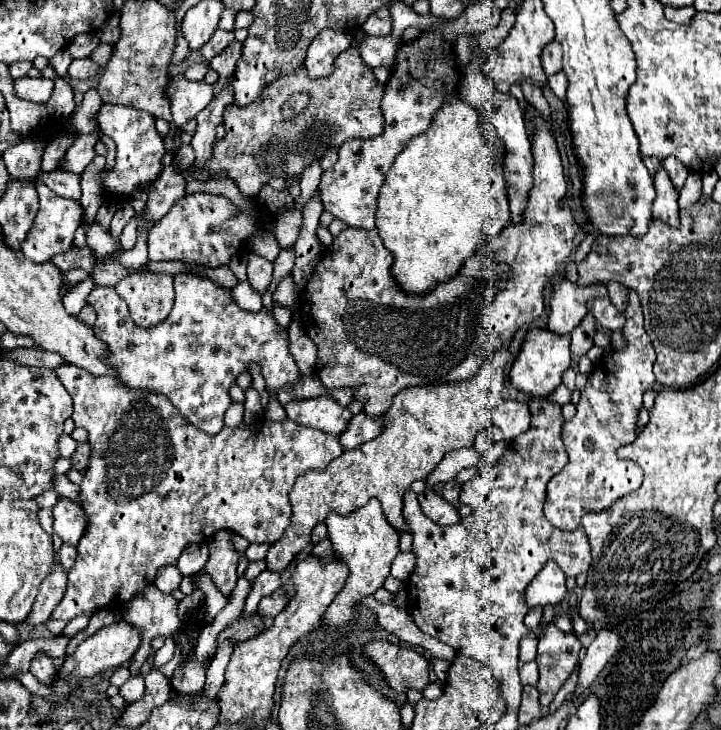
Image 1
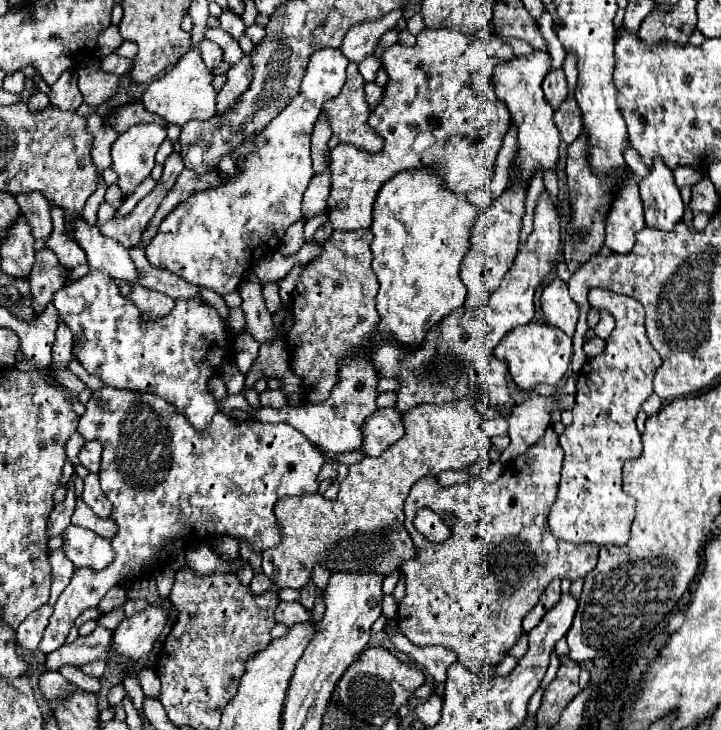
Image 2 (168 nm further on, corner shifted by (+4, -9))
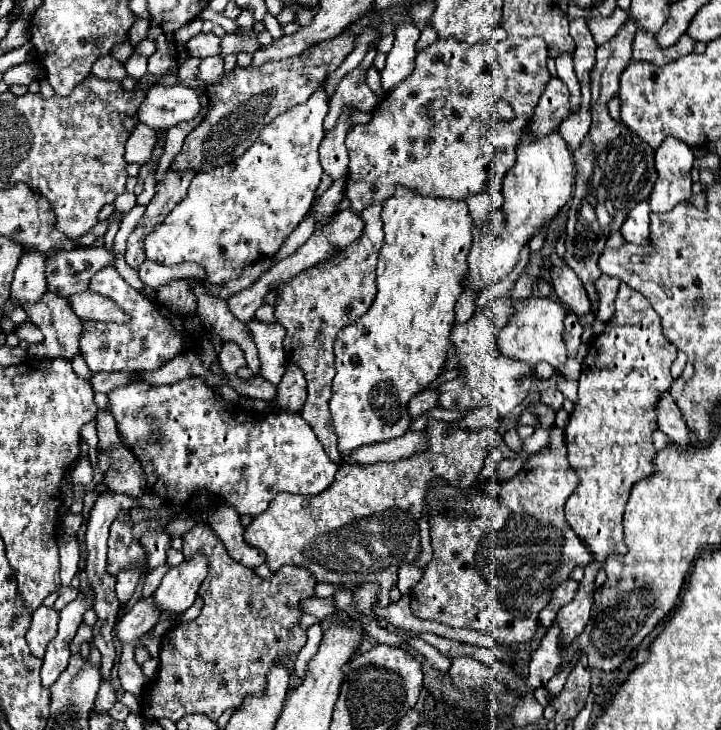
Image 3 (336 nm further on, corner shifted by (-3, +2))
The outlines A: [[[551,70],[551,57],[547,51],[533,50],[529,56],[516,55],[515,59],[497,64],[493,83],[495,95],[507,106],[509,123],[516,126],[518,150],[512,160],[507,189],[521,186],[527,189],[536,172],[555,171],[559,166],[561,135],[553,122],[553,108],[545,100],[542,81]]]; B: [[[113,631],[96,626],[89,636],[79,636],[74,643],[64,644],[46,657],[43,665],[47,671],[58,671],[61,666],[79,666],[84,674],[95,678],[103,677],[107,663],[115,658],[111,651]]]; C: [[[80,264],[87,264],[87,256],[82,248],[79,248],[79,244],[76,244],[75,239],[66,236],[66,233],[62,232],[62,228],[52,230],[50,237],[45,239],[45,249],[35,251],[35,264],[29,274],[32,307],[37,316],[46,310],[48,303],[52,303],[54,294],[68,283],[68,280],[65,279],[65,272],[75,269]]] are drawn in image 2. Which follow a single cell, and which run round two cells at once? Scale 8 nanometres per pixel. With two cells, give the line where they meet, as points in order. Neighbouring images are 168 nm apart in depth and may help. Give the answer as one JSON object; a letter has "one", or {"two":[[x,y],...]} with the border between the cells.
{"A":"one","B":{"two":[[107,662],[103,659],[98,659],[80,666]]},"C":{"two":[[45,247],[47,246],[54,253],[57,260],[67,270]]}}

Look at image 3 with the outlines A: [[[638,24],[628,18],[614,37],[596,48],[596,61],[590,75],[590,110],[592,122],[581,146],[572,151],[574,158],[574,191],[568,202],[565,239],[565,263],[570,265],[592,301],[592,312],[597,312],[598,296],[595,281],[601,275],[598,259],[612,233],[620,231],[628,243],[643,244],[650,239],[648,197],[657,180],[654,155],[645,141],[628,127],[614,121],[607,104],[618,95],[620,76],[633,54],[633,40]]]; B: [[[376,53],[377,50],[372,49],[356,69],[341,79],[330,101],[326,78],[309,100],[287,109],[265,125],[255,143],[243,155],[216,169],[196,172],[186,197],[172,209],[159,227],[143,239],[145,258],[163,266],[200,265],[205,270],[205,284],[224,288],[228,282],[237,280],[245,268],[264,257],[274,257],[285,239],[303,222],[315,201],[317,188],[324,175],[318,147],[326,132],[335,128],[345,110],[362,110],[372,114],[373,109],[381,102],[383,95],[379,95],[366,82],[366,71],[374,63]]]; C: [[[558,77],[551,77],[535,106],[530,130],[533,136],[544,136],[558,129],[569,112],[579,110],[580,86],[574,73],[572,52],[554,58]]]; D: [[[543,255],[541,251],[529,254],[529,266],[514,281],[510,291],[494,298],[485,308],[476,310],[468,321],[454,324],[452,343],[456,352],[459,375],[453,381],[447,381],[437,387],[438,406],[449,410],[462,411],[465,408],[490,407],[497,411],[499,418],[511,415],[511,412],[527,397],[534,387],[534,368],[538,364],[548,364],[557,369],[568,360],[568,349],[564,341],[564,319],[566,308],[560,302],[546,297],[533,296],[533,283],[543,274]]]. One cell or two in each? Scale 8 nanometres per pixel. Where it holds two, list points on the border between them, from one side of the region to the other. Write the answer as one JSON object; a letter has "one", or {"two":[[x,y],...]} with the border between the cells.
{"A":{"two":[[647,200],[641,200],[627,214],[619,228],[620,230]]},"B":{"two":[[329,101],[323,118],[323,129],[325,132]]},"C":{"two":[[558,76],[568,88],[570,111]]},"D":{"two":[[532,296],[514,306],[509,322],[495,340],[504,354],[519,358],[533,368]]}}

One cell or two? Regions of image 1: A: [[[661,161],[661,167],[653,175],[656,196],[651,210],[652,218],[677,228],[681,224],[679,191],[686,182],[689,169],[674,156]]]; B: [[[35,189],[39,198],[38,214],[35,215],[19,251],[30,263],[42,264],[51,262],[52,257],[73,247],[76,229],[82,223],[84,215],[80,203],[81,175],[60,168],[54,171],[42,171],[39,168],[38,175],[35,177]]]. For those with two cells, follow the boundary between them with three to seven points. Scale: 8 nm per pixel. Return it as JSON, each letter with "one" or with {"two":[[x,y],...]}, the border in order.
{"A":{"two":[[661,166],[666,172],[671,185],[678,192]]},"B":{"two":[[35,181],[43,182],[62,197],[71,197],[79,200]]}}

